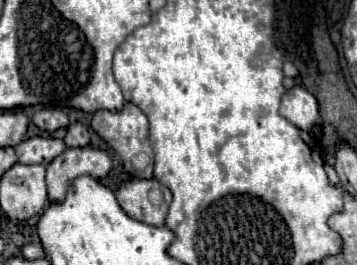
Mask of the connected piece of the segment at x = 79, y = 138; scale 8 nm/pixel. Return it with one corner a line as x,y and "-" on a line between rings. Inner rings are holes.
75,122
69,126
67,134
65,134
65,144
71,146
71,148
77,148
77,146
87,146
91,140
89,136
89,130
81,124
81,122

